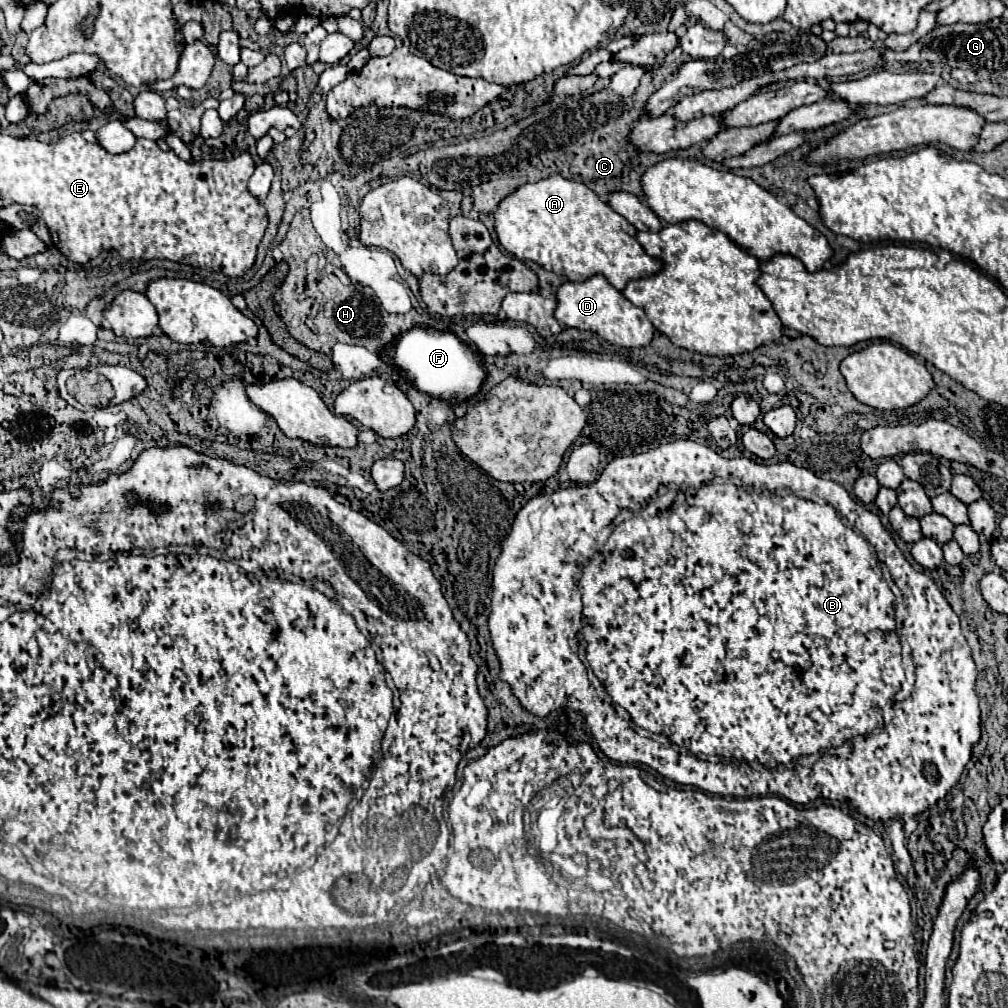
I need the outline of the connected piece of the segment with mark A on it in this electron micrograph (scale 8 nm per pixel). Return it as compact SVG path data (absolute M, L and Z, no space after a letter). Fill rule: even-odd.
M559 174L553 178L539 180L535 184L525 184L509 194L495 212L495 230L501 246L519 260L531 260L541 264L571 282L583 282L595 274L605 276L617 290L623 290L631 280L647 278L663 268L663 262L649 256L637 242L637 228L629 224L621 214L617 214L609 204L605 204L591 188L583 182L565 180Z

